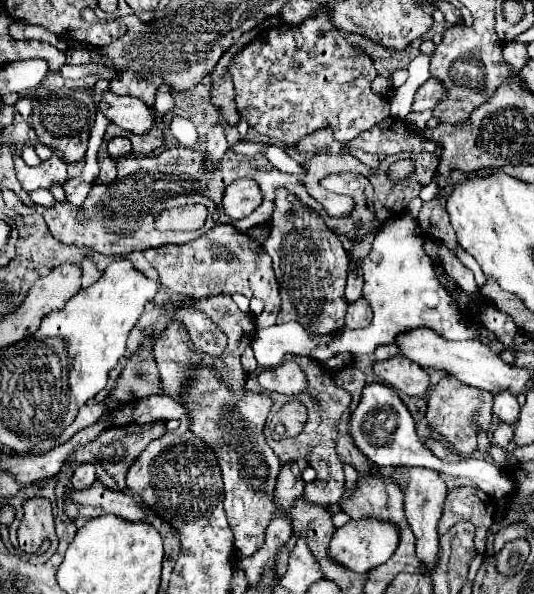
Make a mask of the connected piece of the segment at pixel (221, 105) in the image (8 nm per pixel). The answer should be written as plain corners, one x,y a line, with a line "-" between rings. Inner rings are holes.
253,28
249,32
245,32
241,36
241,40
237,44
233,44
225,54
223,58
217,62
215,70
211,72
211,104
215,104
215,108
219,110
219,116
231,126
231,128
237,128
239,124
239,112
235,108
235,100
233,100
233,84
231,84
231,78
227,78
227,64
233,56
233,52
239,52
239,48
243,48
247,42
251,42
259,32

